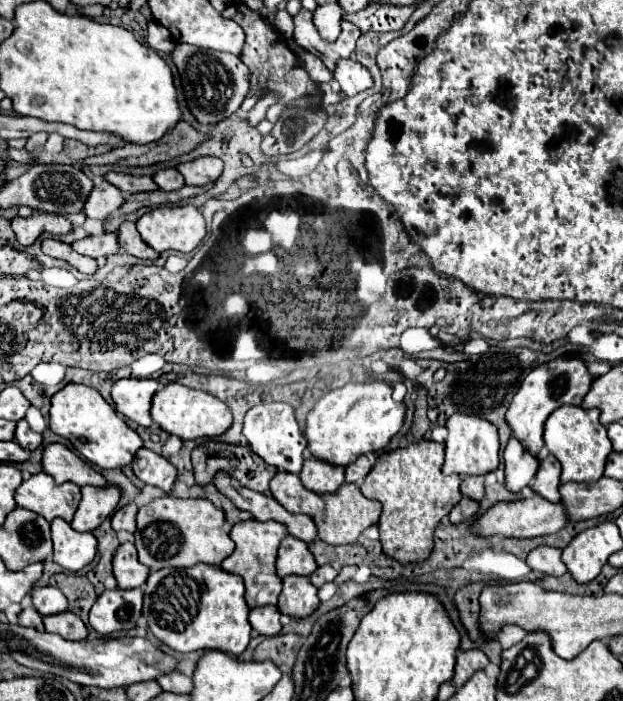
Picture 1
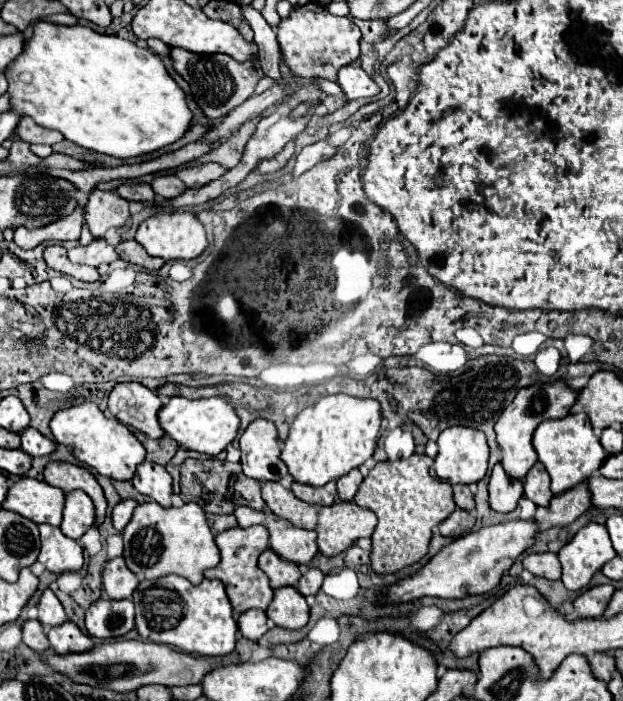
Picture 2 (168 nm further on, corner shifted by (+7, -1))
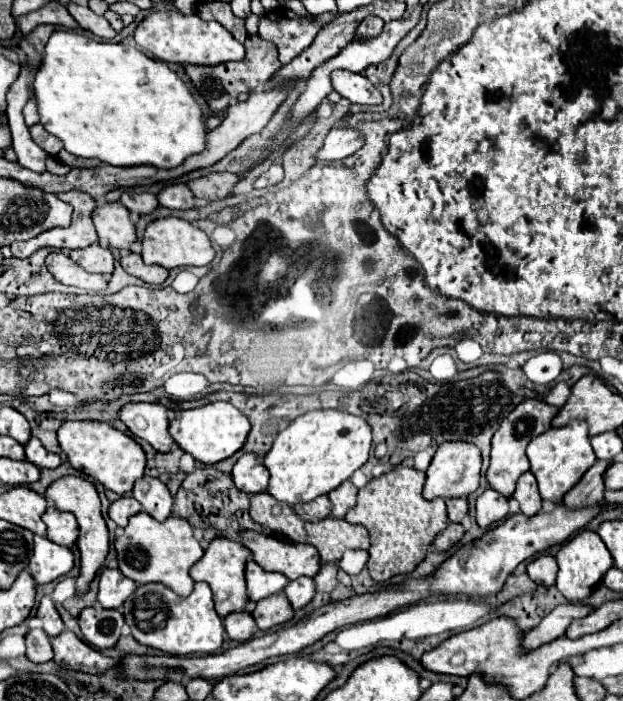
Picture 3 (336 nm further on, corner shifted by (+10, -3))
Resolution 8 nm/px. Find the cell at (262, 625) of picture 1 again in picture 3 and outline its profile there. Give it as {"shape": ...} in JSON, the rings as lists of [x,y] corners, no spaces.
{"shape":[[[234,612],[234,614],[226,616],[224,628],[226,628],[228,636],[236,642],[246,642],[256,632],[256,624],[254,624],[254,618],[250,612]]]}

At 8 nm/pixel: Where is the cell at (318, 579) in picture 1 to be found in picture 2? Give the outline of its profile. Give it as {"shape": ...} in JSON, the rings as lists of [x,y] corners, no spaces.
{"shape":[[[309,568],[303,576],[301,576],[301,580],[299,580],[299,584],[297,584],[297,592],[301,594],[301,596],[315,596],[317,592],[319,592],[319,588],[321,588],[321,584],[323,584],[323,572],[321,570],[317,570],[317,568]]]}

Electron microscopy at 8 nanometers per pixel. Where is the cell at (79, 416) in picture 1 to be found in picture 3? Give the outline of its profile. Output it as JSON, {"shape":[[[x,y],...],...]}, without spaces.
{"shape":[[[66,420],[58,428],[58,442],[60,442],[62,452],[68,456],[68,462],[76,470],[92,476],[96,482],[104,484],[108,490],[112,490],[116,494],[130,492],[134,486],[134,480],[144,474],[146,456],[144,456],[144,450],[140,448],[140,444],[134,442],[132,436],[112,428],[106,422],[98,422],[98,420],[70,422],[70,420]]]}

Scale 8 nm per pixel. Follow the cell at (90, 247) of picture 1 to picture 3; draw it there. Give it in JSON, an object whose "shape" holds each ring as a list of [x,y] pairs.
{"shape":[[[98,242],[84,248],[84,250],[72,250],[70,252],[70,258],[82,266],[86,272],[98,272],[98,274],[104,274],[104,272],[112,272],[114,270],[114,256],[108,248],[102,248]]]}

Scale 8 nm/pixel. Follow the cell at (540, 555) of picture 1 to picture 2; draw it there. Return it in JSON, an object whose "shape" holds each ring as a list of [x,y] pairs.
{"shape":[[[553,552],[545,554],[531,554],[523,560],[525,570],[533,572],[535,576],[547,578],[547,580],[559,580],[561,578],[561,564]]]}

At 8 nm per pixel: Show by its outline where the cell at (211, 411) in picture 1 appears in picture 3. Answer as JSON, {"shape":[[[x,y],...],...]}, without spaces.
{"shape":[[[212,402],[192,410],[178,410],[176,416],[170,420],[170,436],[174,442],[188,454],[192,454],[198,462],[210,466],[220,460],[232,456],[238,448],[242,448],[248,432],[250,422],[248,418],[230,402]]]}

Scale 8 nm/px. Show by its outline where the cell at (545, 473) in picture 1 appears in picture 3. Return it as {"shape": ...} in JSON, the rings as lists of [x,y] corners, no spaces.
{"shape":[[[526,472],[518,480],[514,498],[518,500],[520,510],[526,516],[534,516],[542,510],[542,498],[540,498],[540,492],[538,492],[538,482],[536,482],[536,476],[532,472]]]}

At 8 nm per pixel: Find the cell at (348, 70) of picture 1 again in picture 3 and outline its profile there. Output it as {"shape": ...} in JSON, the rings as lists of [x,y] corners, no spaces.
{"shape":[[[336,70],[332,72],[332,86],[342,96],[348,98],[352,104],[380,104],[382,94],[370,84],[364,74]]]}

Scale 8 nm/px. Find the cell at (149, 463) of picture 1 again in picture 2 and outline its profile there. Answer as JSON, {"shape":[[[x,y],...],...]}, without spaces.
{"shape":[[[143,462],[141,466],[137,466],[137,472],[131,482],[137,492],[149,496],[151,500],[161,504],[163,508],[171,506],[171,494],[173,494],[171,476],[163,466]]]}

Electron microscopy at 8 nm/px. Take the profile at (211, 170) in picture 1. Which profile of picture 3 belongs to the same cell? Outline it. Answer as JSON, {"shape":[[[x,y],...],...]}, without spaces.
{"shape":[[[212,172],[212,174],[200,176],[200,178],[188,180],[186,184],[196,198],[214,202],[214,200],[220,200],[220,198],[226,198],[232,192],[236,182],[238,182],[238,176],[234,176],[234,174]]]}

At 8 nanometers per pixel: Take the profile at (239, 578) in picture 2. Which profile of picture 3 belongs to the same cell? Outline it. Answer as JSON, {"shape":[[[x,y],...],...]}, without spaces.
{"shape":[[[214,538],[208,544],[204,556],[190,570],[190,576],[194,582],[206,582],[212,588],[216,612],[222,618],[232,612],[244,612],[250,602],[250,598],[246,594],[246,580],[244,580],[244,570],[246,570],[248,558],[250,558],[250,550],[244,544],[228,540],[228,538]]]}

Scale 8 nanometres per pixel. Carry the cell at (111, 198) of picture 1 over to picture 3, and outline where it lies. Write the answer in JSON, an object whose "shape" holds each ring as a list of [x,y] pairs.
{"shape":[[[120,202],[98,206],[94,210],[92,220],[96,226],[98,238],[112,248],[128,250],[128,246],[136,240],[134,224],[128,218],[128,210]]]}

